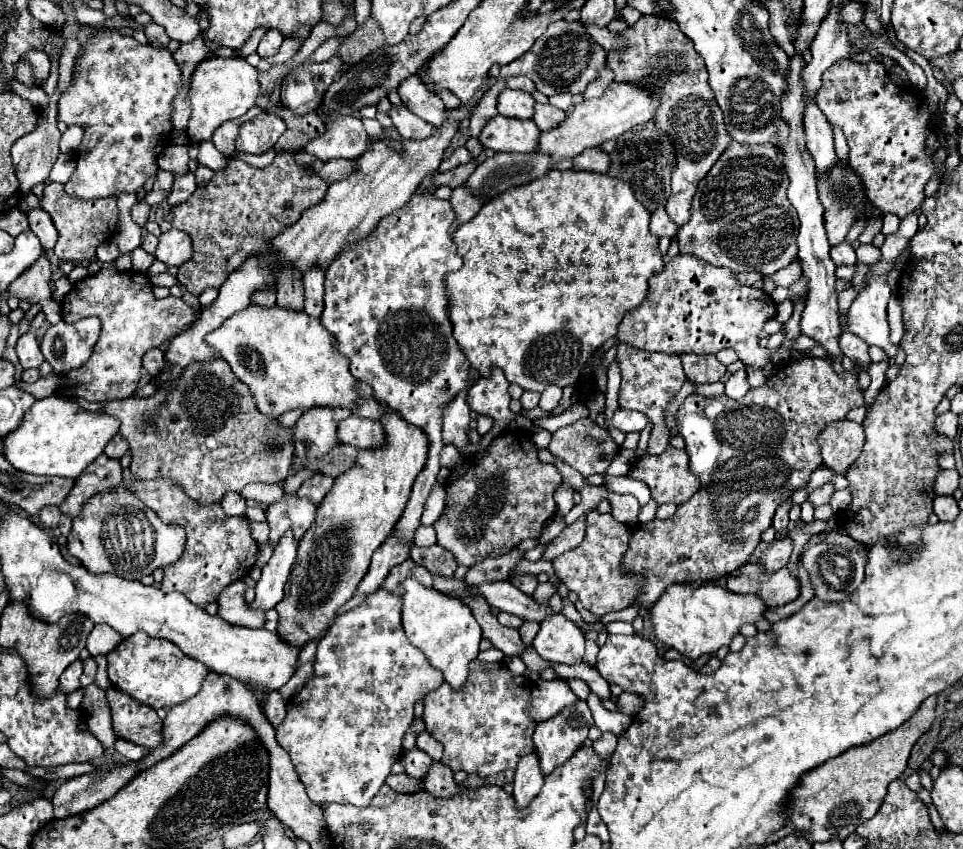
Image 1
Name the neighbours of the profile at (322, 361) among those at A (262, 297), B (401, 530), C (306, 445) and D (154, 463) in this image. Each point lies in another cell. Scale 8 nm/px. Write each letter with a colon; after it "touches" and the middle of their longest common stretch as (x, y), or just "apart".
A: touches (263, 305)
B: touches (337, 348)
C: touches (328, 406)
D: touches (248, 387)

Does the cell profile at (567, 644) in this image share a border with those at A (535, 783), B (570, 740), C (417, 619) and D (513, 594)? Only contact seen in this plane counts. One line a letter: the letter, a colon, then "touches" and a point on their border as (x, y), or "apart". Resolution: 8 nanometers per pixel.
A: apart
B: apart
C: apart
D: touches (547, 617)

